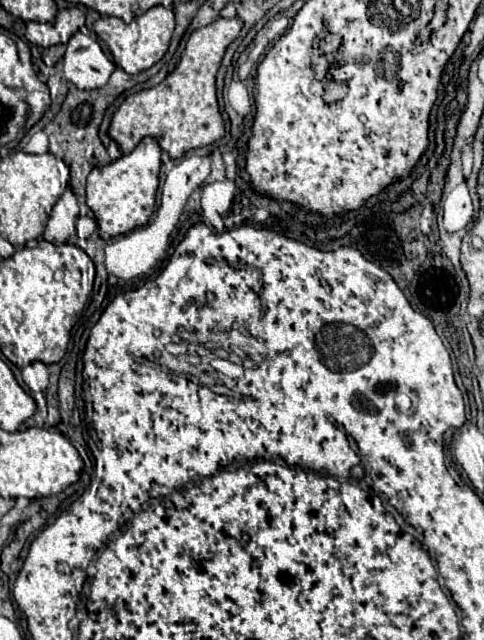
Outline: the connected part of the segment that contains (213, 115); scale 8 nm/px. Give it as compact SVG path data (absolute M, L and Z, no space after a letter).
M217 17L213 23L195 29L187 41L185 53L177 63L177 69L159 85L129 95L121 103L113 115L109 137L119 143L123 153L131 153L143 137L155 137L161 143L161 149L171 155L171 159L179 159L189 149L211 145L225 135L225 125L217 103L215 75L225 49L237 39L241 29L243 23L239 17Z

